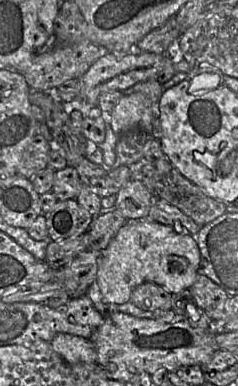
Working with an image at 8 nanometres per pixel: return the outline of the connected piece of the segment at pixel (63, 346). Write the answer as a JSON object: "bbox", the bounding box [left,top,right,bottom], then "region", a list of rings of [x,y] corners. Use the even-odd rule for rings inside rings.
{"bbox":[50,333,97,364],"region":[[[66,333],[57,334],[50,342],[53,350],[71,364],[95,364],[97,354],[89,339]]]}

